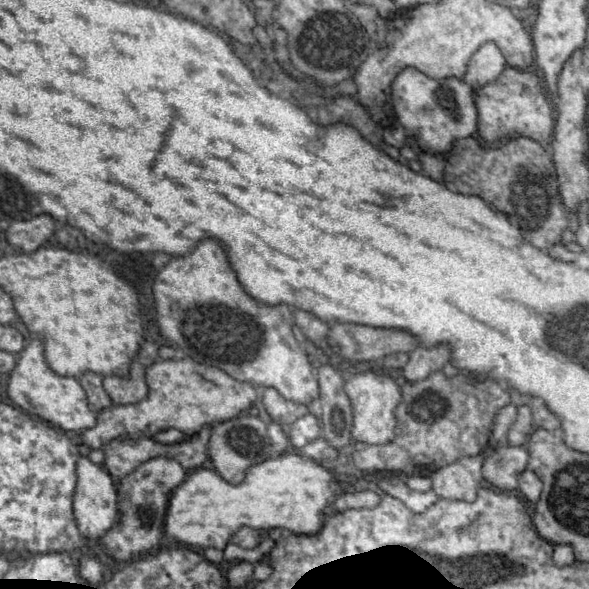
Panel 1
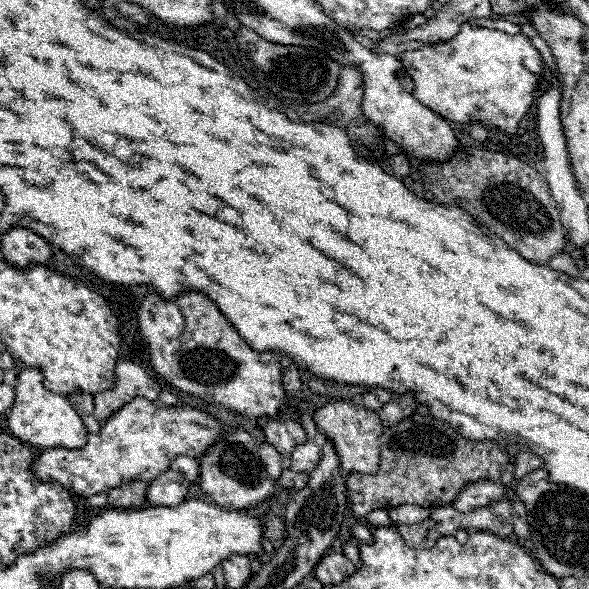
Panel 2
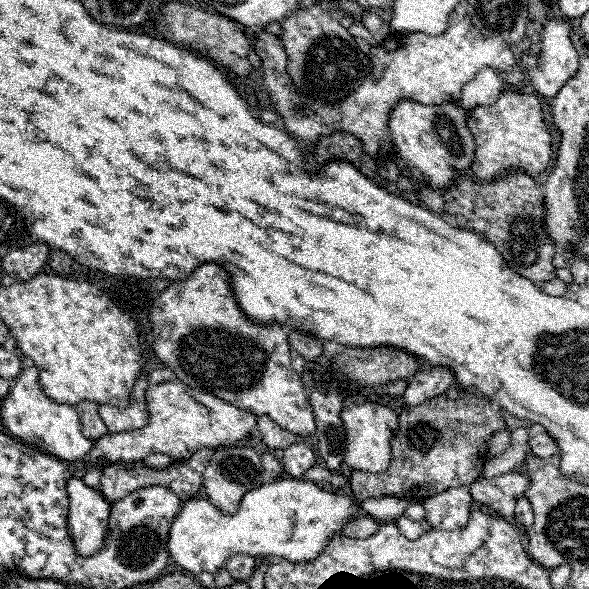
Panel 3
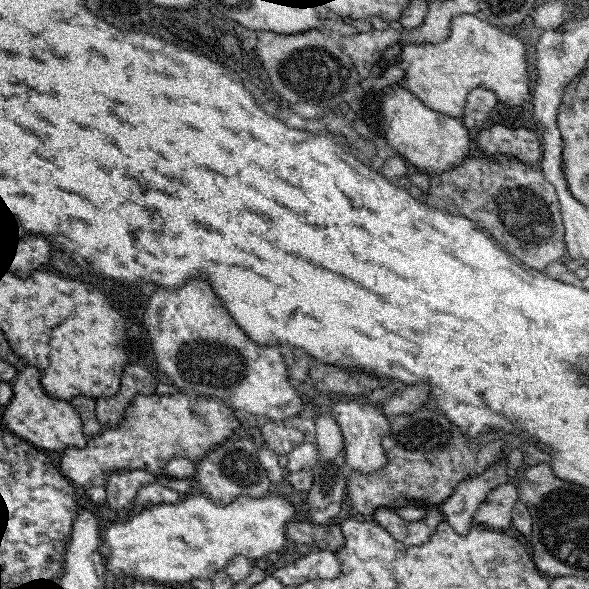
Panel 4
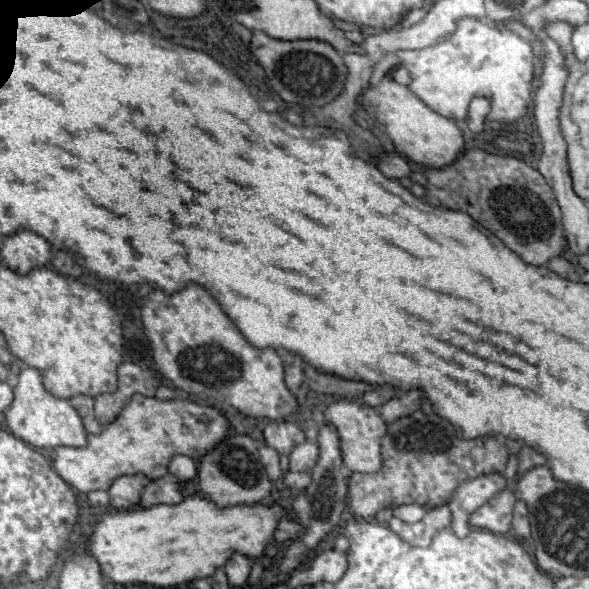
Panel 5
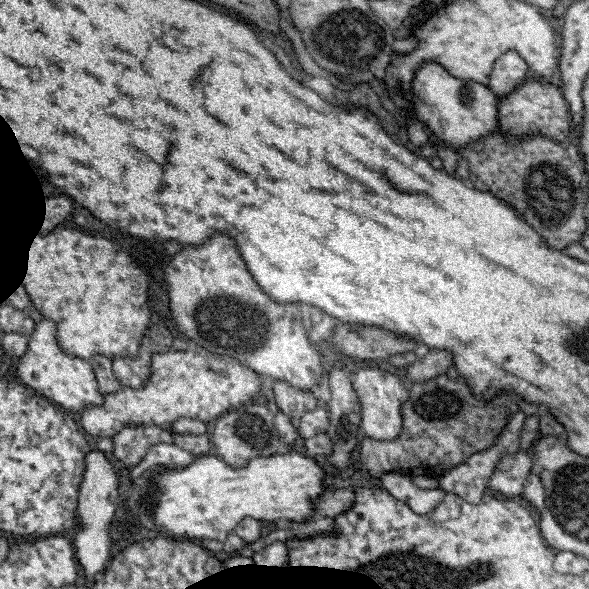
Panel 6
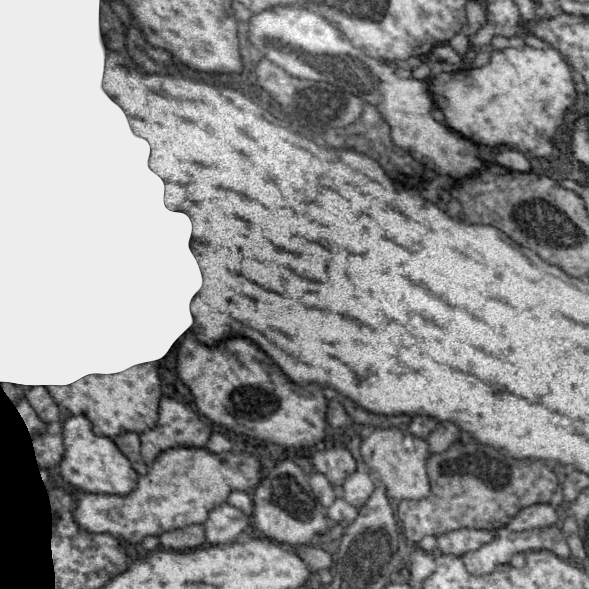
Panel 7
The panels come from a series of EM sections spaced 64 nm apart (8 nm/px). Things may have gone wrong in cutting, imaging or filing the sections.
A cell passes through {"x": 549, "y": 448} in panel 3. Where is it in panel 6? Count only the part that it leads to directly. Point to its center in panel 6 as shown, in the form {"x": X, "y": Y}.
{"x": 549, "y": 425}

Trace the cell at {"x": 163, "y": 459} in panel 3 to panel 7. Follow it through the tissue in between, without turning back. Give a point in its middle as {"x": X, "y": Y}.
{"x": 242, "y": 500}

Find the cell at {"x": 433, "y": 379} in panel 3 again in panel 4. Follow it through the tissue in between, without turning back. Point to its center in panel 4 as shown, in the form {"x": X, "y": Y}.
{"x": 414, "y": 397}

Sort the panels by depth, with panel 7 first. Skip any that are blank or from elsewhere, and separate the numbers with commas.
7, 2, 5, 4, 6, 1, 3

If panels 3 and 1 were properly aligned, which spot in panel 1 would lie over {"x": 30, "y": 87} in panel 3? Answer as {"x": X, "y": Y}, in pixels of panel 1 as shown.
{"x": 34, "y": 60}

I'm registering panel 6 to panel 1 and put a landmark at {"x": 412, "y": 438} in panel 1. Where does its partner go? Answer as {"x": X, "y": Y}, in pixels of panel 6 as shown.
{"x": 419, "y": 436}

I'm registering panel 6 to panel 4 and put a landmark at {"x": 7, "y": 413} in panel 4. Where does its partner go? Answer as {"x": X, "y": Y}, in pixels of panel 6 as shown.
{"x": 23, "y": 366}

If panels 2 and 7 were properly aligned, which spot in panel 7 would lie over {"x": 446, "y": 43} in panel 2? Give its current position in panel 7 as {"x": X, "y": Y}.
{"x": 472, "y": 65}

